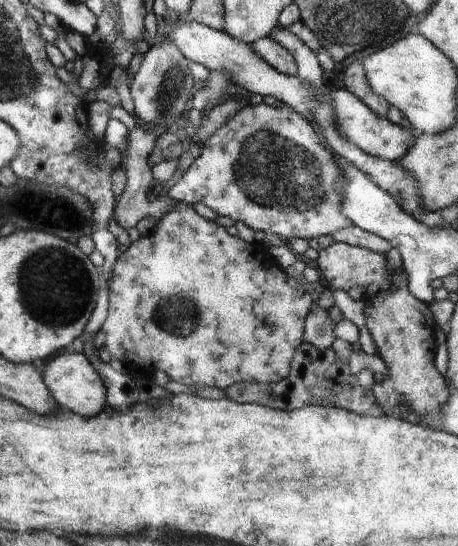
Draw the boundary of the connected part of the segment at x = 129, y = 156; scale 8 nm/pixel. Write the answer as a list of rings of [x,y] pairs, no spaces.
[[[142,126],[129,131],[129,136],[127,136],[127,146],[125,146],[125,154],[122,154],[121,164],[121,167],[125,171],[127,182],[125,182],[123,194],[118,198],[118,207],[114,208],[116,223],[119,227],[123,228],[123,230],[129,231],[131,228],[137,227],[137,223],[144,218],[153,218],[157,220],[158,223],[161,218],[169,212],[169,206],[163,201],[153,204],[151,200],[147,198],[149,188],[154,184],[152,168],[149,168],[147,156],[153,152],[158,135],[157,132]]]

